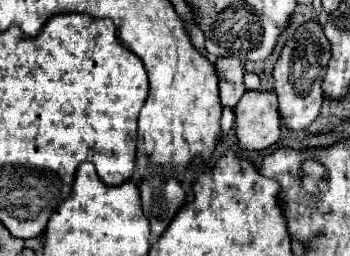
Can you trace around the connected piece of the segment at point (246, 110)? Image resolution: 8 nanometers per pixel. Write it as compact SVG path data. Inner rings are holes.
M246 91L240 103L236 105L236 135L240 147L248 151L266 149L278 143L280 127L282 117L278 117L278 97L274 97L274 91Z

